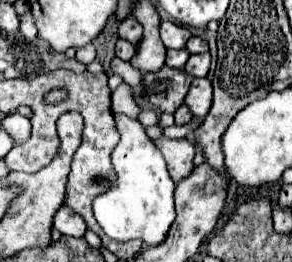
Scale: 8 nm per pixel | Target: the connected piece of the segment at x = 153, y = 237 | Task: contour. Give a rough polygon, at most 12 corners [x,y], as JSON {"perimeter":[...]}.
{"perimeter":[[115,116],[117,186],[93,200],[113,240],[159,244],[171,180],[145,128]]}

